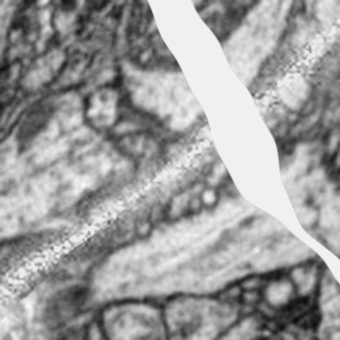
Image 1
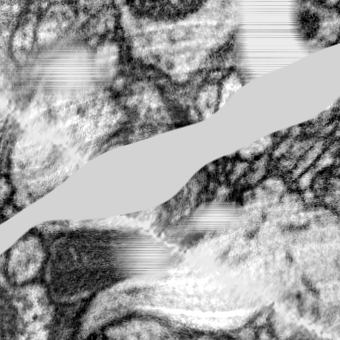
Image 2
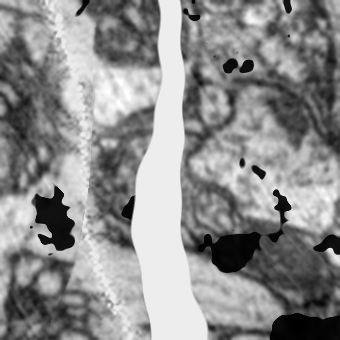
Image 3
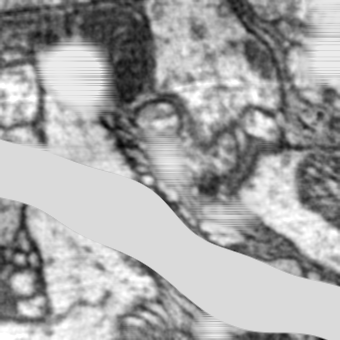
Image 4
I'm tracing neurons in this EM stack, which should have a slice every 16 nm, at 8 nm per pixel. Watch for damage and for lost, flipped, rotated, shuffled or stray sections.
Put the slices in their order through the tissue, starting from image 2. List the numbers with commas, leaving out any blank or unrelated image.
2, 4, 1, 3

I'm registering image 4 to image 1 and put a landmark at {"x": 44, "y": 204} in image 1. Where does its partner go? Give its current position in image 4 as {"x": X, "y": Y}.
{"x": 179, "y": 66}

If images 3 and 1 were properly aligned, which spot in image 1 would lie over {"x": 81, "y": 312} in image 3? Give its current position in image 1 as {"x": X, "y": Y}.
{"x": 246, "y": 296}

